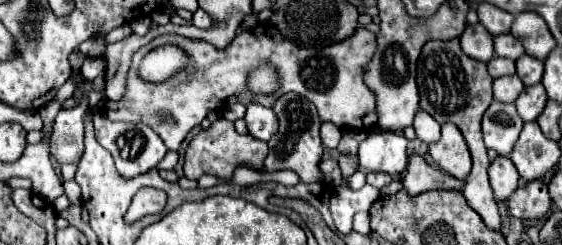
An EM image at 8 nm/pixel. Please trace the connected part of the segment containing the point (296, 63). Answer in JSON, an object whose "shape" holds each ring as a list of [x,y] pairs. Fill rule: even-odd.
{"shape":[[[263,22],[251,30],[241,30],[235,40],[225,48],[217,50],[209,42],[191,40],[179,34],[163,34],[149,42],[147,46],[135,52],[131,68],[127,72],[127,90],[123,100],[117,104],[117,116],[129,122],[143,122],[151,130],[155,130],[169,150],[177,150],[187,132],[197,126],[209,110],[215,110],[223,104],[235,104],[237,100],[249,104],[251,100],[259,100],[263,106],[271,106],[273,100],[283,96],[285,92],[297,92],[309,102],[315,104],[321,122],[333,122],[335,126],[355,128],[355,130],[371,130],[375,126],[375,94],[365,86],[361,70],[371,60],[375,52],[375,34],[367,28],[359,26],[355,36],[341,40],[339,44],[331,44],[327,48],[301,48],[291,40],[283,38],[275,26]],[[177,44],[183,48],[193,60],[191,72],[169,78],[165,84],[147,84],[137,78],[137,68],[141,58],[157,46]],[[269,62],[279,72],[279,90],[271,96],[255,96],[247,88],[249,74],[259,68],[259,64]]]}

